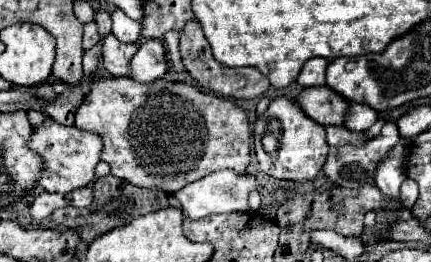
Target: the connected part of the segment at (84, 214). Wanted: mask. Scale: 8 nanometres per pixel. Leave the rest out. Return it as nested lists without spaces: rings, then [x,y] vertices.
[[[105,175],[105,177],[97,179],[91,185],[91,189],[93,189],[93,203],[87,209],[63,207],[63,209],[57,209],[51,215],[51,219],[53,219],[53,223],[57,227],[75,229],[85,243],[91,243],[95,237],[107,233],[113,227],[127,225],[133,217],[147,215],[151,211],[157,211],[157,209],[163,209],[163,207],[169,205],[167,203],[167,197],[165,197],[165,193],[161,189],[139,189],[139,187],[127,183],[127,181],[117,179],[115,175]]]

